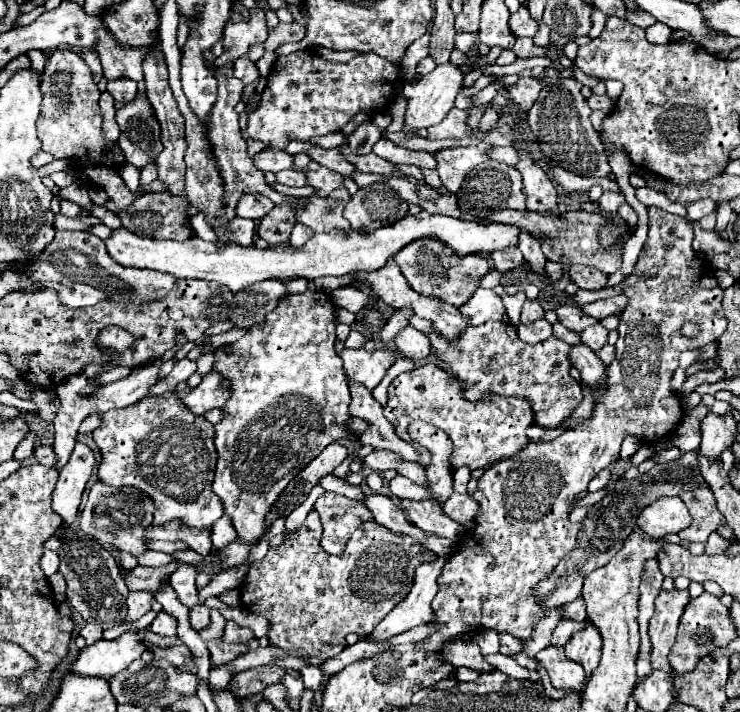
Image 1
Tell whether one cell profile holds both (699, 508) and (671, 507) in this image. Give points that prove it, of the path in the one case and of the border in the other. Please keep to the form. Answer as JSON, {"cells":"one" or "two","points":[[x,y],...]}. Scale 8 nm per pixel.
{"cells":"two","points":[[678,534],[680,530],[688,528],[692,521],[686,504],[684,504],[684,501],[679,496]]}

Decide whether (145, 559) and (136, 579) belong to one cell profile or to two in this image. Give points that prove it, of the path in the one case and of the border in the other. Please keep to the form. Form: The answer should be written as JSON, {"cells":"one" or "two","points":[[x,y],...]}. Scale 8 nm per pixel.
{"cells":"two","points":[[139,565],[147,567],[162,567],[170,564],[170,562],[175,561]]}

